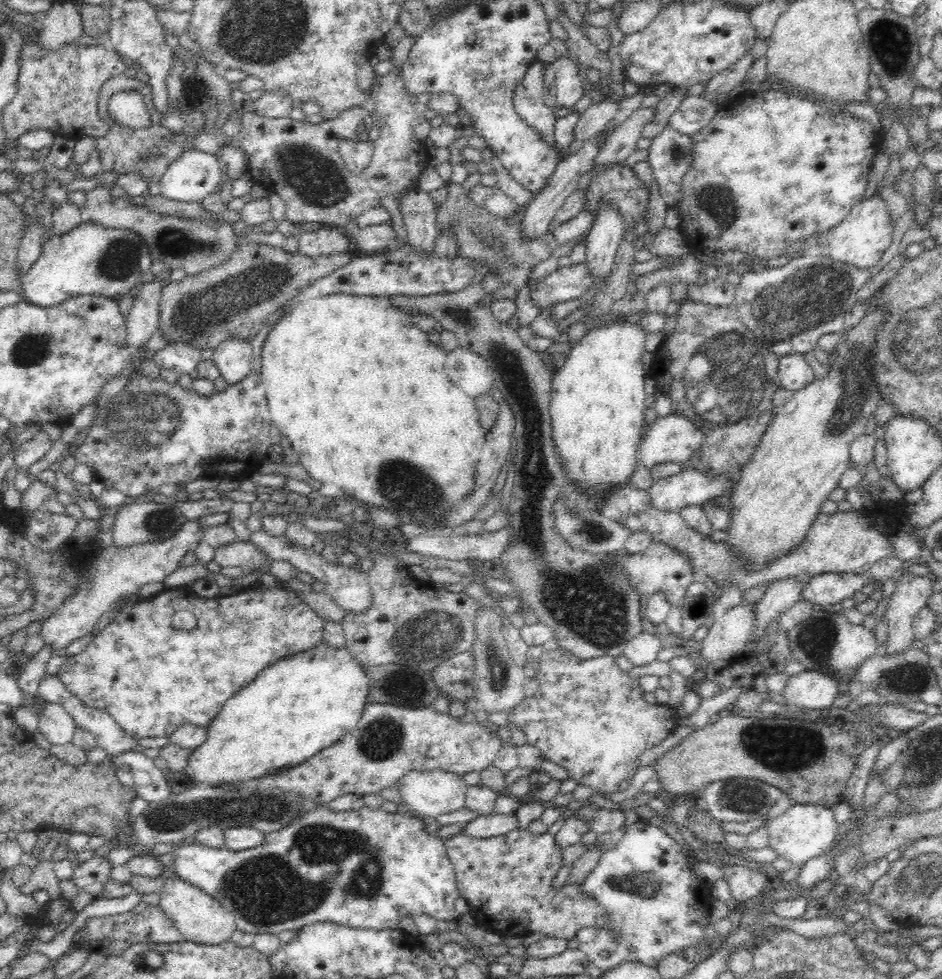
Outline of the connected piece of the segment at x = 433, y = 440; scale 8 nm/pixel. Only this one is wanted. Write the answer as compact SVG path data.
M334 292L316 298L305 297L274 324L263 342L261 355L262 371L259 379L266 388L266 407L272 423L280 430L280 434L290 441L298 462L308 471L315 485L332 483L358 503L387 508L390 512L395 512L401 522L417 520L427 528L436 528L436 522L444 520L450 508L461 504L463 499L475 490L472 476L476 474L476 462L485 444L485 431L478 423L479 413L475 400L451 383L444 368L447 352L441 349L438 343L428 339L428 333L412 322L409 313L378 296Z

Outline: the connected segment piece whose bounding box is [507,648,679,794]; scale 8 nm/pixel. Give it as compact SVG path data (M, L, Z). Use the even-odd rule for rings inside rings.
M560 648L544 650L538 664L539 668L534 670L534 674L540 681L539 689L507 712L509 722L524 733L526 744L540 750L544 760L564 768L568 773L567 779L574 780L577 785L589 786L597 793L624 792L640 766L636 760L646 749L672 736L678 726L679 715L676 709L668 704L644 701L644 688L640 689L638 679L622 671L613 656L602 655L584 660Z

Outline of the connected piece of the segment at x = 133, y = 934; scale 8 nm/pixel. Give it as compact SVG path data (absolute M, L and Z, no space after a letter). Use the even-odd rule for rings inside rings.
M140 902L130 912L102 916L102 918L88 918L85 926L80 928L75 944L88 945L89 952L98 952L104 956L120 956L131 944L154 943L172 944L182 941L180 931L174 926L163 910L158 906L151 906Z

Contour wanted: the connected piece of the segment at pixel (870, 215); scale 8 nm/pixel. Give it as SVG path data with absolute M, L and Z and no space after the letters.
M874 194L866 199L863 198L852 207L849 215L840 224L818 236L815 252L828 259L868 270L884 256L884 252L892 242L893 231L894 219L891 217L886 201L879 194Z

